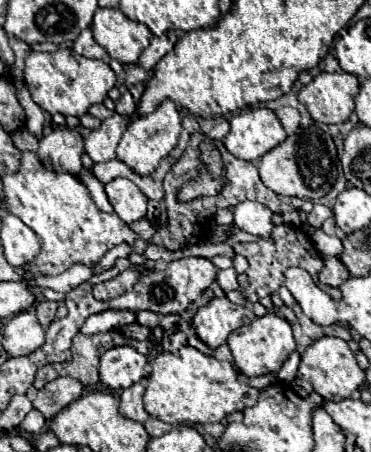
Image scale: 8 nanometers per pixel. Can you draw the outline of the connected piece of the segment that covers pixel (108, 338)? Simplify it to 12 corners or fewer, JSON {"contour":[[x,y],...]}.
{"contour":[[118,330],[72,340],[72,360],[36,372],[34,388],[60,376],[98,384],[98,360],[122,346]]}

